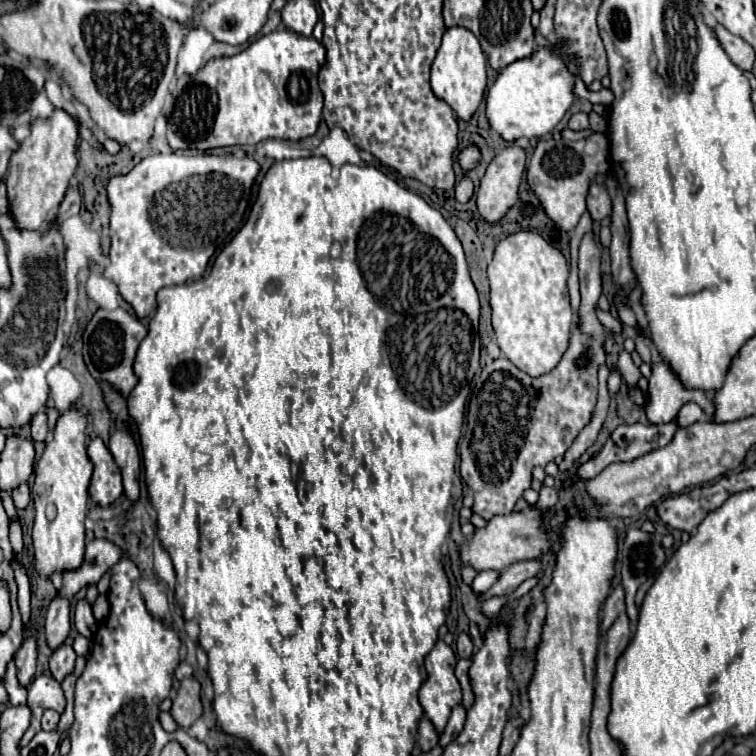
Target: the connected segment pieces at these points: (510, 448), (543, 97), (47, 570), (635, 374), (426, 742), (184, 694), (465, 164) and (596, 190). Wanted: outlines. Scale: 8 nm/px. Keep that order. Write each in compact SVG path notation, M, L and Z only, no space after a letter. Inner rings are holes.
M586 233L580 243L578 255L580 267L580 319L582 327L576 327L570 337L570 347L562 355L560 363L546 373L544 377L528 377L520 369L516 369L506 357L500 357L488 363L472 391L468 415L466 415L466 433L458 445L460 449L460 473L466 485L474 491L474 507L472 511L478 513L482 519L490 521L496 515L510 515L514 511L516 501L522 497L524 489L530 487L532 469L536 465L546 467L554 461L556 455L564 455L564 451L572 445L578 433L590 423L592 411L596 407L598 397L598 367L604 363L604 327L596 319L596 301L602 293L602 275L600 275L600 249L594 241L594 233Z
M538 47L532 57L504 67L486 95L486 117L490 129L506 141L520 137L532 139L550 133L574 101L574 73L566 63L570 63L570 57L562 55L560 47L556 47L556 53Z
M68 407L56 421L54 437L46 443L46 451L36 467L36 481L32 487L32 499L36 509L36 521L32 531L36 569L42 575L50 575L56 569L76 569L84 557L84 519L88 511L88 483L92 475L92 461L86 453L86 427L88 417L78 407ZM48 503L56 505L56 519L46 519Z
M622 351L622 353L620 353L620 357L618 357L618 369L620 369L624 381L628 383L628 387L632 387L632 385L638 383L638 379L640 379L640 369L634 365L634 361L632 361L632 357L630 357L628 351Z
M422 717L420 719L420 725L418 725L418 739L416 743L420 745L420 749L426 753L430 749L434 749L438 745L438 733L432 725L432 721L428 717Z
M194 677L182 679L180 681L180 689L178 695L174 699L172 711L170 715L174 717L174 721L188 729L200 715L202 715L202 701L200 701L200 683Z
M468 147L468 149L460 151L460 155L458 155L458 161L460 161L460 167L462 167L464 171L468 171L468 169L476 167L478 159L480 159L480 151L478 151L476 147Z
M598 183L590 185L590 193L588 193L588 211L592 215L594 221L602 221L604 217L610 215L612 207L610 207L610 197L606 193L606 189Z

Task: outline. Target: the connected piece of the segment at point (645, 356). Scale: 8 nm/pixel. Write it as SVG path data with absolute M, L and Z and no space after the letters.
M640 335L635 339L636 351L641 356L645 363L651 364L652 362L652 350L647 339Z

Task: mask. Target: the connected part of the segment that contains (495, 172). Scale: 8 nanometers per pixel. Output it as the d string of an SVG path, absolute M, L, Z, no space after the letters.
M520 145L504 147L490 161L480 187L478 187L478 211L488 221L500 221L504 213L516 203L518 187L524 173L526 151Z

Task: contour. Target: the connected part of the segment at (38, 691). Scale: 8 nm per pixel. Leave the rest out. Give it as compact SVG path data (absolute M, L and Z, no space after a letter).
M40 675L32 681L32 687L28 691L28 703L32 709L32 723L30 723L28 731L24 733L24 737L20 739L20 745L18 745L20 749L30 743L28 737L34 737L40 731L40 717L42 717L44 709L54 709L54 711L64 713L66 697L64 697L60 683L54 677Z

